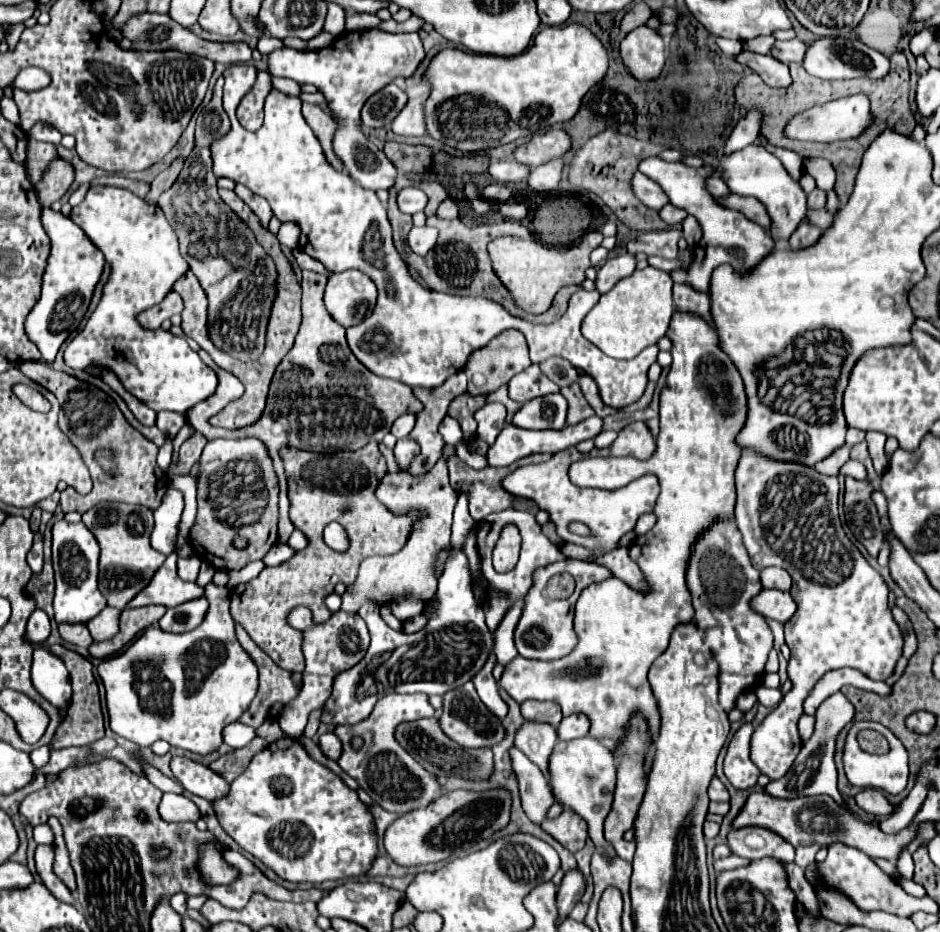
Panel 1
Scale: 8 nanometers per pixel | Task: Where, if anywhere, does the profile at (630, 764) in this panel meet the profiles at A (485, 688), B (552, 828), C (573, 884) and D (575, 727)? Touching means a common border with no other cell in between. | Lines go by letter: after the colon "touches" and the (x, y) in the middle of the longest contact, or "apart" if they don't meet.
A: apart
B: apart
C: apart
D: apart

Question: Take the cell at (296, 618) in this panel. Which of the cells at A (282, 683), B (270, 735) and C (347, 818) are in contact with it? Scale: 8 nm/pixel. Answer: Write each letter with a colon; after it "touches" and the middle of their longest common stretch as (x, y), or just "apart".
A: touches (297, 695)
B: touches (280, 727)
C: touches (291, 737)

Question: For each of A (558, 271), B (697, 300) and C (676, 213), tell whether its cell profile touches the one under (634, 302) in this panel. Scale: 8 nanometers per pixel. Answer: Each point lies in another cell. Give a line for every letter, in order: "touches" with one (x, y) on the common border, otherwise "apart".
A: apart
B: touches (672, 297)
C: apart

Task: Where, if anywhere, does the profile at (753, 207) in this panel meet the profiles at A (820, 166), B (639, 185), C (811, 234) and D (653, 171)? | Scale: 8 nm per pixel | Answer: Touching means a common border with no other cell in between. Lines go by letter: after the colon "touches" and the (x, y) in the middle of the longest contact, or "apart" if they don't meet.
A: apart
B: apart
C: apart
D: touches (743, 214)

